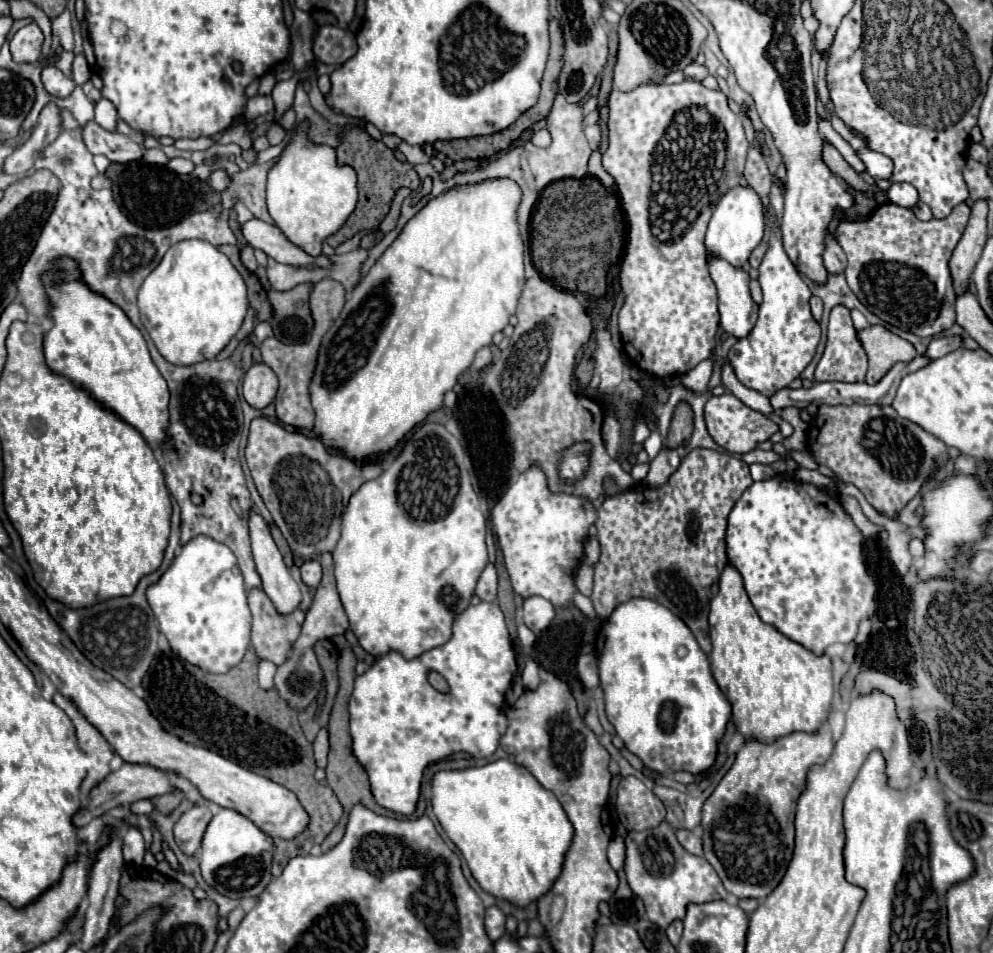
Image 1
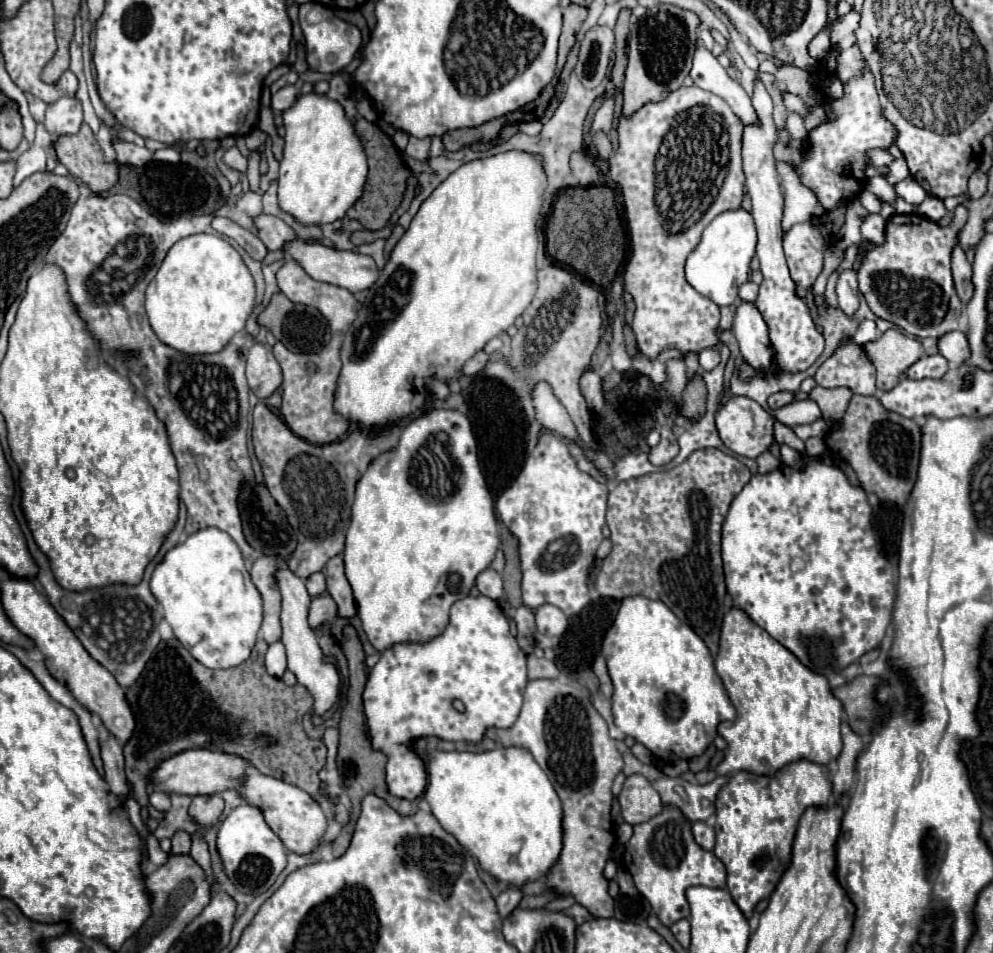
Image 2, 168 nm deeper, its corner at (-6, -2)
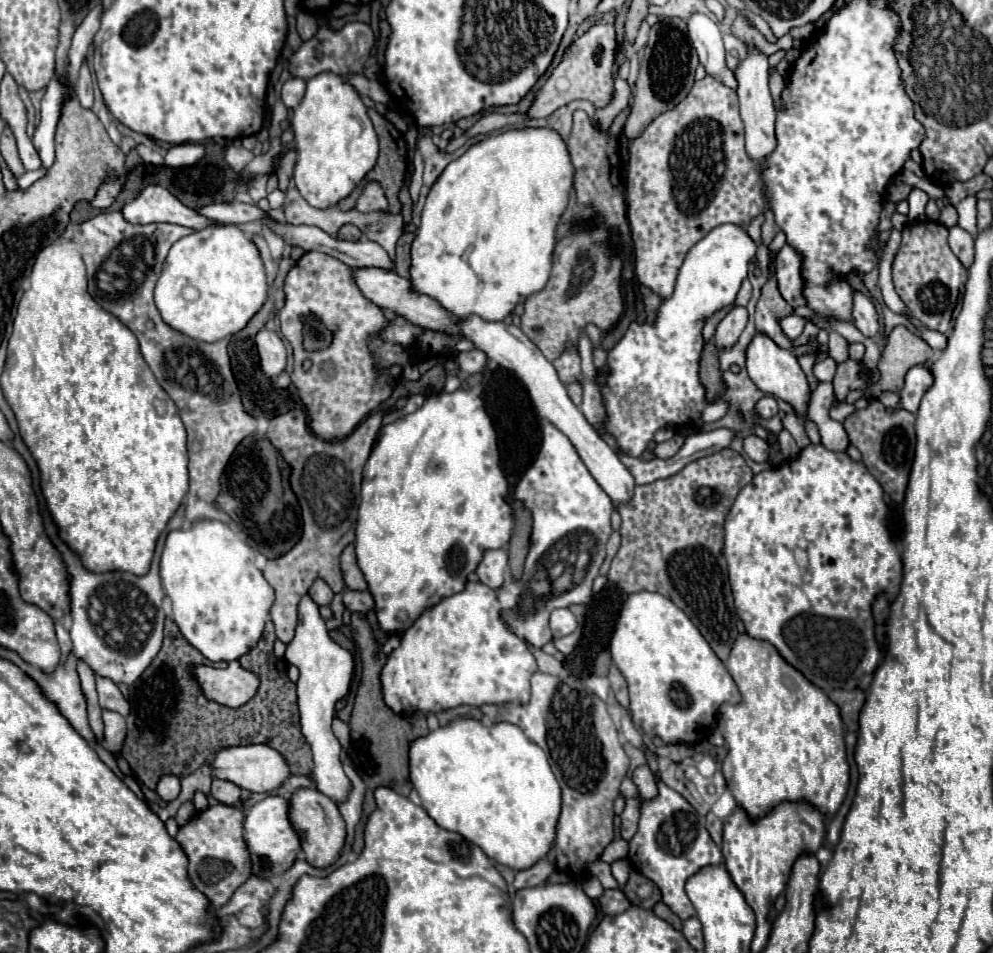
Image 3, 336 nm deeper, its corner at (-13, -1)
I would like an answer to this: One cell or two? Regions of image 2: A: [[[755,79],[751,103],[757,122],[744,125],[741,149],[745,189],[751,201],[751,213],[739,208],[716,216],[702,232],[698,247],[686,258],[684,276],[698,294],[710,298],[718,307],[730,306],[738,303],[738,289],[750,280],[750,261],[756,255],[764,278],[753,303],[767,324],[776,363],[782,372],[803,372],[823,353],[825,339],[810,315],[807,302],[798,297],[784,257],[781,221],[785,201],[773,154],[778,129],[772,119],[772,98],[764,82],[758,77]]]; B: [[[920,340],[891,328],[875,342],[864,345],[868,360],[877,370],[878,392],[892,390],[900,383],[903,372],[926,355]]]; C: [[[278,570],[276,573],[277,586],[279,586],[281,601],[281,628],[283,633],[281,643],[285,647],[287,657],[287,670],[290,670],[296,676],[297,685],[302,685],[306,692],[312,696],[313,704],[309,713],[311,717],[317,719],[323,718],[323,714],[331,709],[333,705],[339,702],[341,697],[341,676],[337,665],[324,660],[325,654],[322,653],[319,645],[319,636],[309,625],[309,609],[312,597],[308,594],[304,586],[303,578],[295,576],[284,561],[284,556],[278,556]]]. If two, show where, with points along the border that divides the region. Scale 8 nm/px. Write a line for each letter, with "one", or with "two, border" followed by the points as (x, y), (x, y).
A: two, border (751, 212), (756, 232), (755, 254)
B: one
C: one

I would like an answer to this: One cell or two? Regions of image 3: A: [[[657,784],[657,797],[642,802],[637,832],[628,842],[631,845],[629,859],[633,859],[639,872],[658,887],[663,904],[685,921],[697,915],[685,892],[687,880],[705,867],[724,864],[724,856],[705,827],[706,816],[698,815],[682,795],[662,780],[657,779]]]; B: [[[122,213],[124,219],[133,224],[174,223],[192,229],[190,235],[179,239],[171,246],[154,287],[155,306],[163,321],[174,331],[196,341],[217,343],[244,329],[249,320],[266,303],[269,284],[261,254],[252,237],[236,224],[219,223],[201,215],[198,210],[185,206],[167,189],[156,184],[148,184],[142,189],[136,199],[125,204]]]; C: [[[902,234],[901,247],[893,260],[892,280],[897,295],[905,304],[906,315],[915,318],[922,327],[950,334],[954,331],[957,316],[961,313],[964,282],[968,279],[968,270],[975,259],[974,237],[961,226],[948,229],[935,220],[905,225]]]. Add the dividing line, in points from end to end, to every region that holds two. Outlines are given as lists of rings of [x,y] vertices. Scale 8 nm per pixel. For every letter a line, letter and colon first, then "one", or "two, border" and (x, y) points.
A: one
B: two, border (224, 225), (211, 225), (192, 231)
C: two, border (948, 229), (948, 247), (967, 270)

